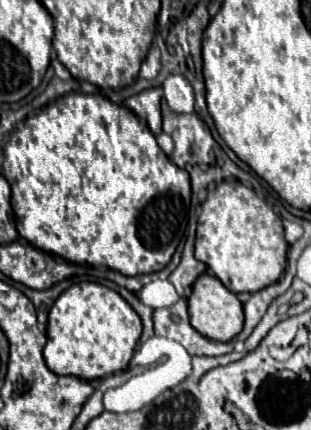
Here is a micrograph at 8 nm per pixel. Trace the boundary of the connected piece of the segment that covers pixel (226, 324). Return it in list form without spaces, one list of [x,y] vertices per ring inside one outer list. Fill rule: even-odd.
[[[209,272],[201,274],[197,282],[193,284],[191,296],[187,298],[189,302],[189,316],[191,316],[191,326],[201,332],[203,336],[217,340],[217,342],[229,342],[233,340],[241,330],[243,330],[243,304],[239,298],[227,290],[221,280]]]

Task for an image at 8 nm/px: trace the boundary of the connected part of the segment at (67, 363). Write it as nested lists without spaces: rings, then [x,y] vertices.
[[[79,282],[69,286],[49,310],[43,356],[55,374],[97,380],[129,366],[141,330],[141,318],[115,290],[95,282]]]

